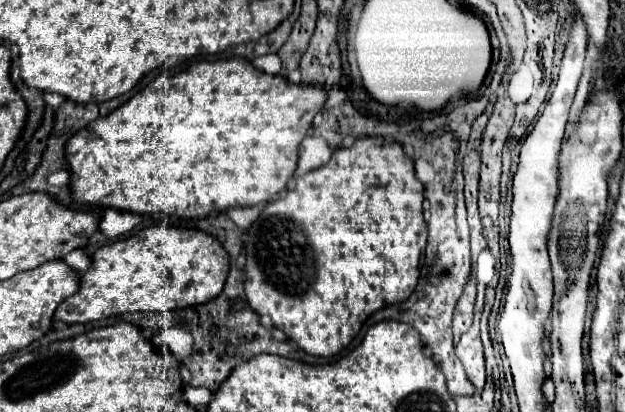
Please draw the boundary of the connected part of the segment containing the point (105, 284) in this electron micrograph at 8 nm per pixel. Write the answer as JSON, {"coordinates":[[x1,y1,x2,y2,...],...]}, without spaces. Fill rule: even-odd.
{"coordinates":[[155,225,93,253,91,267,79,277,79,291,67,297,53,321,67,325,99,321,135,311,171,311,215,299,229,273,229,255,211,235,195,229]]}

